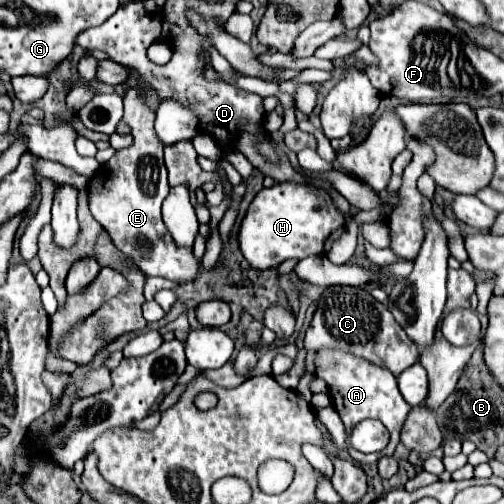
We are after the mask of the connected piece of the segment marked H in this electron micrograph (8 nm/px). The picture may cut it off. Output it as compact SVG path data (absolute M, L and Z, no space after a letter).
M280 182L272 188L262 188L256 198L252 200L246 218L242 220L238 242L244 258L250 262L252 268L268 270L276 268L284 260L308 258L308 256L324 256L330 252L332 244L344 232L344 218L342 228L336 226L334 216L326 208L326 202L316 194L314 186L296 184L296 182Z

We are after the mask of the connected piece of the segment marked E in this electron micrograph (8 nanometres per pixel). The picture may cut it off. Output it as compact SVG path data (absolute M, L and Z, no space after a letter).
M136 88L128 90L124 96L124 122L128 122L134 142L132 146L118 150L90 178L88 204L92 216L110 234L112 244L126 256L132 256L146 276L164 276L170 280L188 282L196 278L198 262L194 260L192 250L176 250L172 238L168 238L166 246L166 230L160 218L160 208L170 192L170 186L162 160L162 146L156 142L154 134L154 118L154 110L140 98L140 92Z

